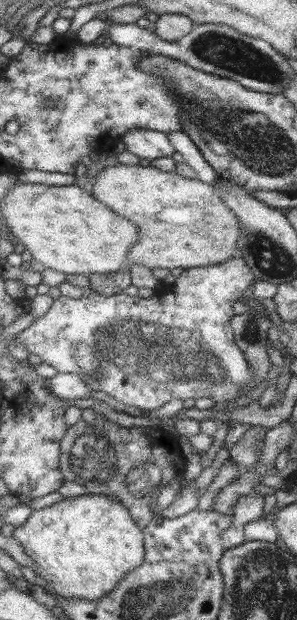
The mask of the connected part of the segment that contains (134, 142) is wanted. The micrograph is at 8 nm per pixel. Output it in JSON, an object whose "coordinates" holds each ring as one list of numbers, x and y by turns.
{"coordinates":[[131,129,122,142,125,149,149,161,171,157,176,151,169,135,151,129]]}

